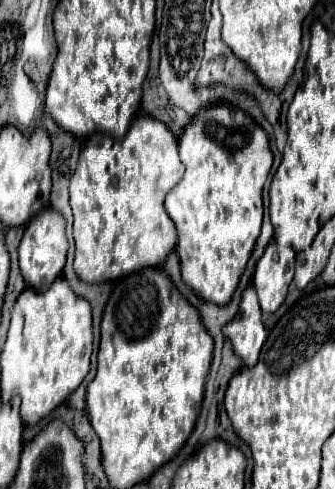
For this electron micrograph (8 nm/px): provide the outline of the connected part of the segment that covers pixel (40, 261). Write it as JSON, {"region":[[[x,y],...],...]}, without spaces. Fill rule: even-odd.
{"region":[[[45,207],[41,209],[41,213],[37,213],[37,217],[33,217],[27,223],[23,239],[19,243],[19,267],[25,283],[29,287],[35,287],[37,291],[45,291],[61,275],[65,267],[65,255],[67,255],[65,219],[53,207]]]}

